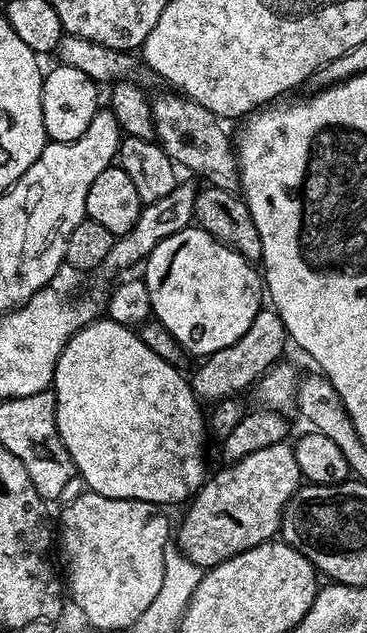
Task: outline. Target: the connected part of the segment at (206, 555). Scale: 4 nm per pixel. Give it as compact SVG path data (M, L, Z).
M290 443L253 450L235 464L227 464L212 475L186 505L177 547L198 568L217 566L253 546L272 539L280 531L287 505L301 487L303 475Z

